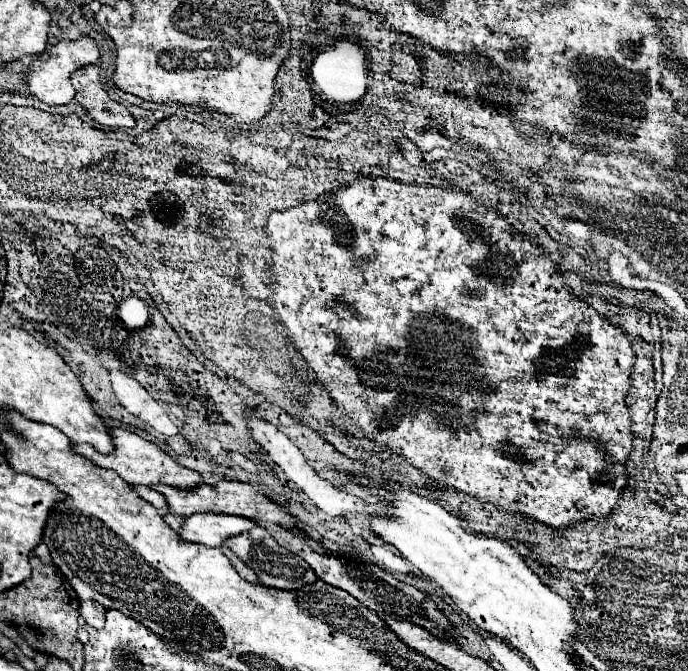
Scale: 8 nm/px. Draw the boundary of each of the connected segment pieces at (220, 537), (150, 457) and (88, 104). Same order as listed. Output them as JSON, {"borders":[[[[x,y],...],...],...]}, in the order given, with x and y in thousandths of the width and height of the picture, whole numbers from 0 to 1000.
{"borders":[[[[275,768],[266,773],[260,800],[272,809],[321,815],[330,800],[368,788],[368,776],[339,768]]],[[[164,636],[158,639],[158,648],[164,654],[167,669],[158,678],[147,678],[141,669],[135,669],[132,663],[106,663],[106,672],[126,681],[132,690],[150,696],[150,699],[161,699],[167,702],[179,717],[185,720],[205,720],[205,723],[228,723],[228,720],[240,720],[240,723],[254,723],[260,729],[278,729],[281,723],[292,720],[292,708],[260,693],[254,684],[249,684],[243,675],[237,675],[225,660],[205,654],[202,648],[185,642],[185,639],[173,639]]],[[[124,97],[103,112],[109,130],[109,151],[129,168],[129,174],[161,192],[190,192],[196,186],[193,171],[176,154],[158,148],[144,121],[144,100]]]]}

